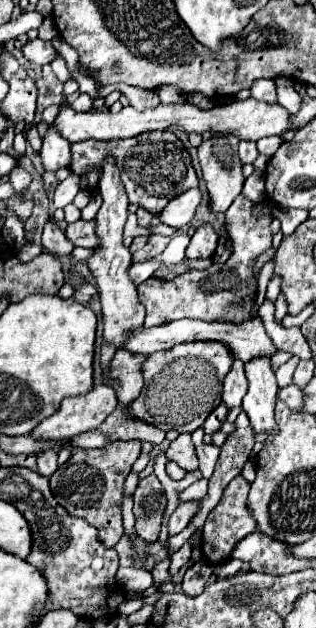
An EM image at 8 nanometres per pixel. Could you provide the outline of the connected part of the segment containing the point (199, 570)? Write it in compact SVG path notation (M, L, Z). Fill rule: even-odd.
M197 561L193 567L189 567L187 571L185 571L185 575L183 575L183 583L181 583L181 587L183 587L183 593L185 595L189 595L189 597L195 597L195 595L199 595L199 593L203 593L203 589L205 589L205 583L207 583L207 579L209 579L209 575L213 573L213 565L209 565L207 561Z

